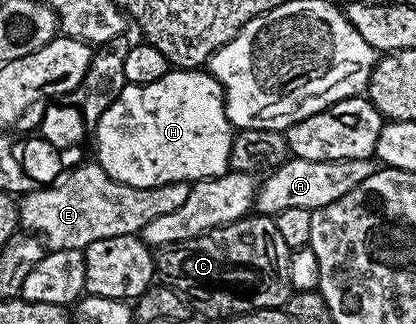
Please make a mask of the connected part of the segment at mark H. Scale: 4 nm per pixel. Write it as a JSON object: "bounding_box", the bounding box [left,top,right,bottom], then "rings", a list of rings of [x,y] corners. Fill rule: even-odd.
{"bounding_box":[96,69,236,187],"rings":[[[171,69],[167,75],[160,77],[160,81],[152,81],[143,87],[127,85],[125,89],[108,105],[105,113],[96,120],[98,126],[98,155],[96,162],[106,170],[116,181],[133,187],[159,187],[165,183],[196,184],[201,179],[218,179],[230,170],[230,154],[232,153],[232,141],[236,134],[236,128],[228,121],[226,112],[226,97],[222,94],[220,81],[206,69]]]}

